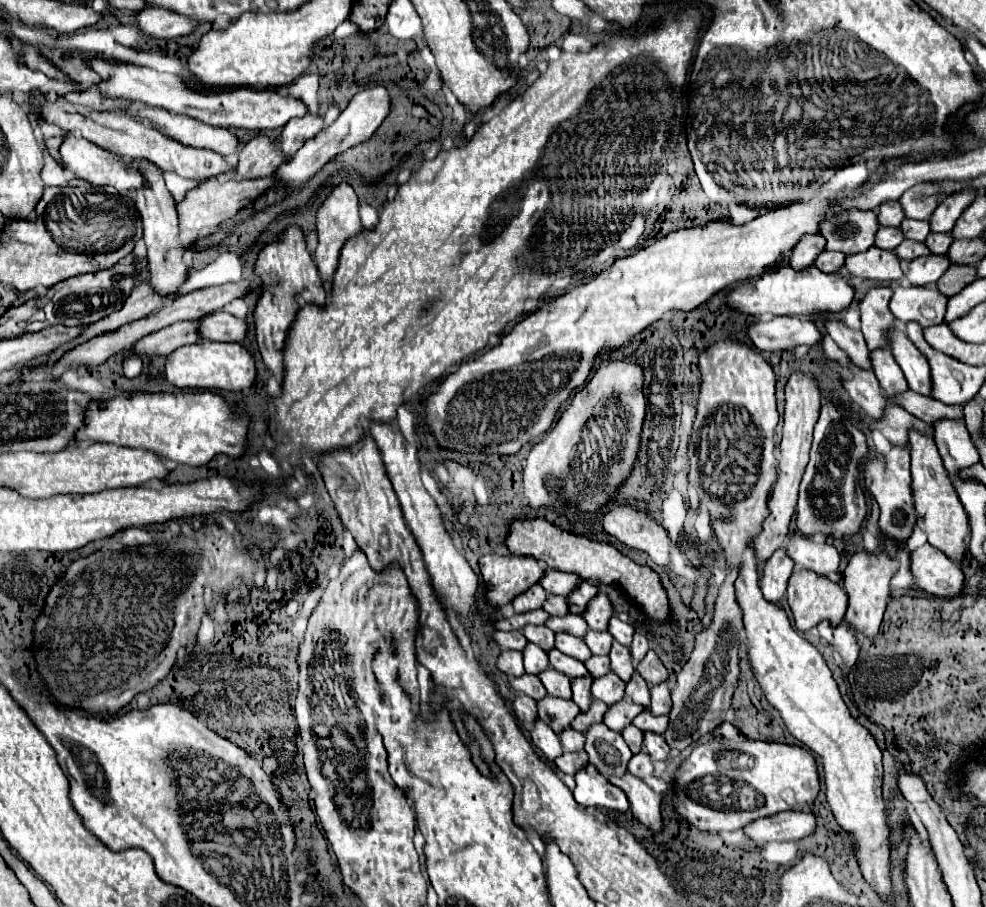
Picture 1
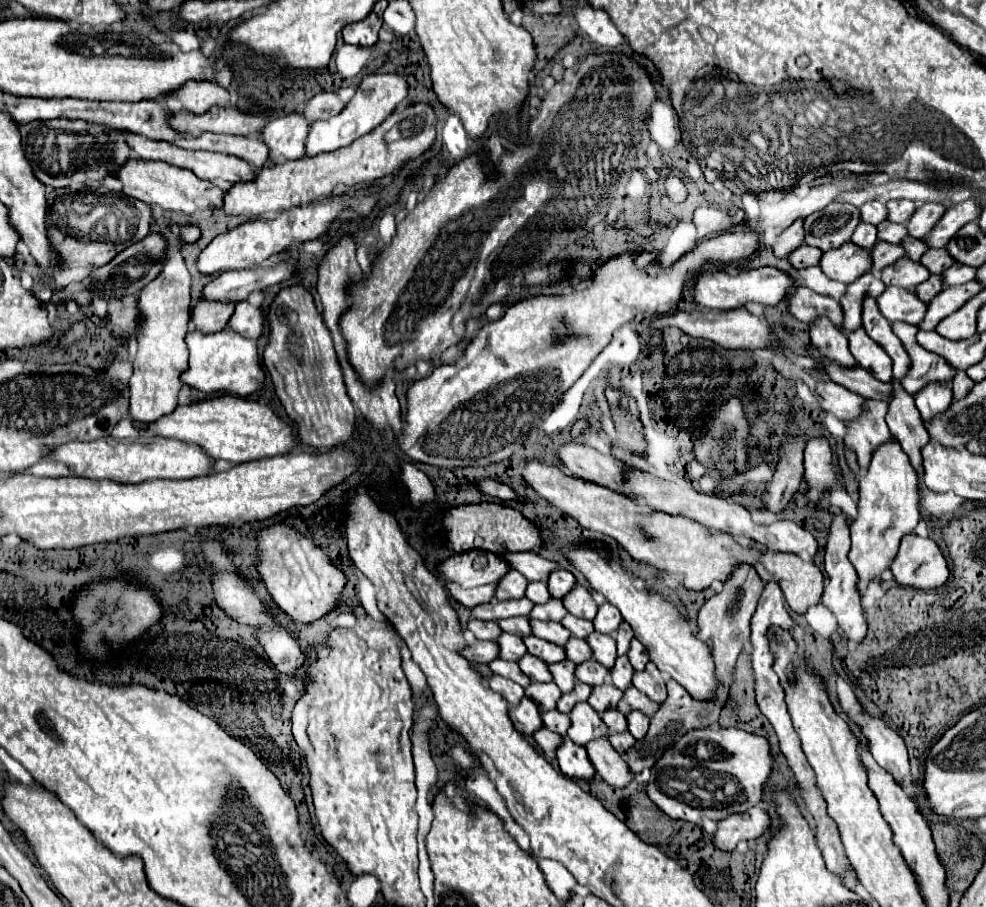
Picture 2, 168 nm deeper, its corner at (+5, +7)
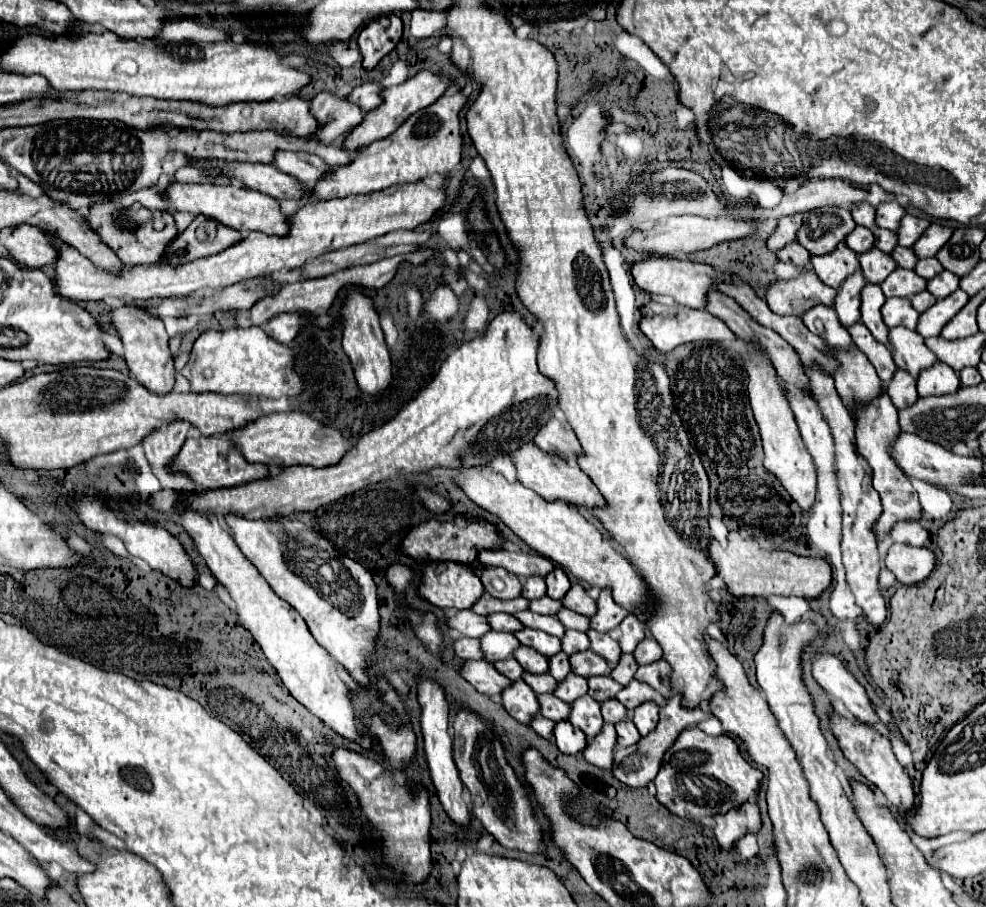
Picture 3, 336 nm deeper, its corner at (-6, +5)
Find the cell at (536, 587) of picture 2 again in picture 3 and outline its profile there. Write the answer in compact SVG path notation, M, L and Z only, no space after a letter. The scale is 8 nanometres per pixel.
M532 575L532 577L526 577L522 581L522 597L526 597L526 599L538 599L542 595L546 595L546 583L544 583L542 577Z

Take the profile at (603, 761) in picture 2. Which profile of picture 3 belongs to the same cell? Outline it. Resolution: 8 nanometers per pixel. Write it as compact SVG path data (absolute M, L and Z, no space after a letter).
M604 723L600 735L596 739L588 741L588 747L584 747L582 757L600 769L610 769L612 767L612 753L616 745L616 731L612 723Z

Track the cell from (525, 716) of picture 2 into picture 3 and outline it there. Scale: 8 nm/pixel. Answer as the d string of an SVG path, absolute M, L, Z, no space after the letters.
M520 679L520 683L512 683L512 687L508 687L508 691L504 691L502 695L502 705L504 709L518 719L520 723L530 723L532 715L536 715L540 711L536 693Z

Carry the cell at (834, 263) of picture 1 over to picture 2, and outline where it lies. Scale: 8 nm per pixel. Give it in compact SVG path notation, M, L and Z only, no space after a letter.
M801 245L799 249L795 249L791 255L789 255L789 261L795 269L807 269L811 265L819 265L823 257L823 251L821 249L813 249L811 245Z

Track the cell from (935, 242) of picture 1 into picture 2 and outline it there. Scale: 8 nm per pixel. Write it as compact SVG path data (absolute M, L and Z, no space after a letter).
M905 237L905 241L901 241L901 245L905 247L907 257L913 261L919 261L925 255L925 251L929 249L923 239L915 239L915 237Z

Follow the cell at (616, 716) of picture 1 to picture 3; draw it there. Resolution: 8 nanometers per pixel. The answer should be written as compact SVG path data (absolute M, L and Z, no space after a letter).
M588 677L588 695L594 697L598 703L616 697L616 693L622 689L620 683L616 683L612 677Z

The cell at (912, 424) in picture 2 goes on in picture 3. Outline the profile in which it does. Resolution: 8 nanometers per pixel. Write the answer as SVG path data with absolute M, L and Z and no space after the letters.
M896 369L892 381L888 383L888 395L892 397L892 401L898 409L910 407L912 403L916 403L916 397L918 397L916 379L912 379L912 375L908 375L908 371Z

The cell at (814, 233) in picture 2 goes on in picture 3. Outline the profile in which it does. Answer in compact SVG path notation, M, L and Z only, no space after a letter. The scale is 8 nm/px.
M826 205L826 207L818 207L818 209L812 209L812 211L806 211L804 213L804 223L800 227L800 231L796 233L796 241L810 251L810 255L826 255L830 251L836 249L838 243L844 241L844 237L856 227L852 215L848 209L844 207L832 207L832 205Z

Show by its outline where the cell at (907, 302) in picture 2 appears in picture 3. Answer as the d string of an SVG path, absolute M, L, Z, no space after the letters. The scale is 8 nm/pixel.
M892 297L892 299L886 299L886 303L882 305L882 319L888 327L904 325L908 329L914 329L918 323L918 317L920 317L920 313L912 309L908 299Z

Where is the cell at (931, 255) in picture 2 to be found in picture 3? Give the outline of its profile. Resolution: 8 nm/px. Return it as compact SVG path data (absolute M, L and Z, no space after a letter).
M930 257L930 259L918 259L914 271L916 271L920 277L924 277L924 279L932 279L932 277L938 275L940 271L944 271L944 267L940 267L938 259Z

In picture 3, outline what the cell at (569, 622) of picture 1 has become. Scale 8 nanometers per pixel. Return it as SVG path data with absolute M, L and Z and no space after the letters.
M540 597L540 599L532 599L528 609L534 611L534 613L540 613L540 615L556 615L556 611L562 607L560 601L556 599L550 599L550 597Z

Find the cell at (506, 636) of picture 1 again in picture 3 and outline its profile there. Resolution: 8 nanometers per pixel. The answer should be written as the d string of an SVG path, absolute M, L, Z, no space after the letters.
M462 609L462 611L454 611L446 617L446 625L456 629L458 633L462 633L464 637L482 637L486 631L490 631L490 625L486 621L486 617L476 615L472 609Z

